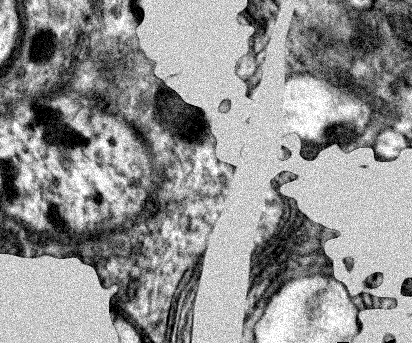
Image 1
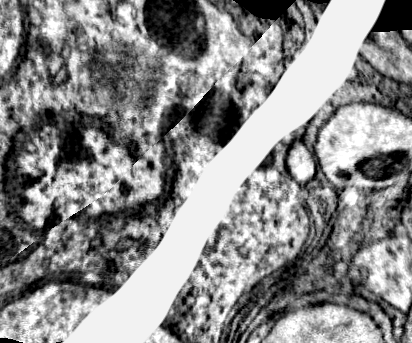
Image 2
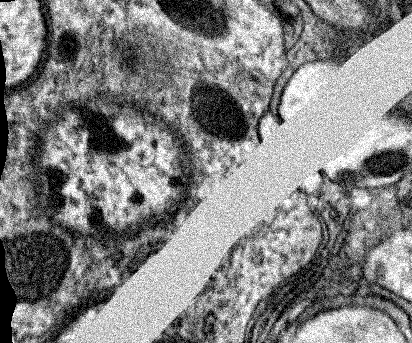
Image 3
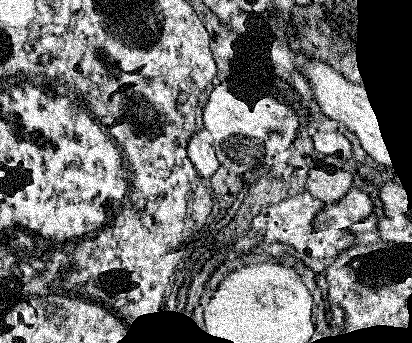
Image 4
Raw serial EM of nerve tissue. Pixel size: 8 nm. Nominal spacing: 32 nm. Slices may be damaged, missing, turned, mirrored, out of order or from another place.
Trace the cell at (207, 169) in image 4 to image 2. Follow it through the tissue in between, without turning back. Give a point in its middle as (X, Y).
(302, 168)

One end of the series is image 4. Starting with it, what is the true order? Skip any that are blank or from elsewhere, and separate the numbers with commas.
4, 1, 3, 2

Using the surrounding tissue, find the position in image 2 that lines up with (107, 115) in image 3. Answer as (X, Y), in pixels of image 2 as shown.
(79, 126)

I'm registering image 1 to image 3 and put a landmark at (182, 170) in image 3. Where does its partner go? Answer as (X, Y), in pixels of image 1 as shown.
(142, 172)

